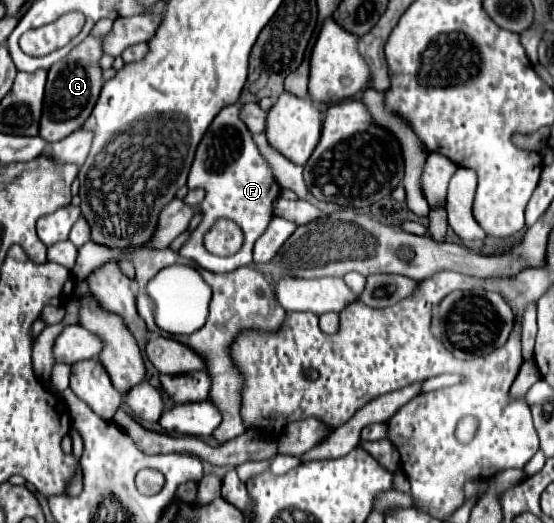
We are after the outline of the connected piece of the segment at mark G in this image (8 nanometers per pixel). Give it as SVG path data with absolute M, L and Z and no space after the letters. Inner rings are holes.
M87 37L63 61L55 63L49 69L45 99L43 99L43 115L41 115L41 123L39 123L39 135L47 143L61 141L65 135L69 135L71 131L81 127L87 121L87 117L91 115L91 111L97 103L97 97L99 97L99 91L103 87L101 67L99 67L101 55L103 55L101 37L99 39Z

